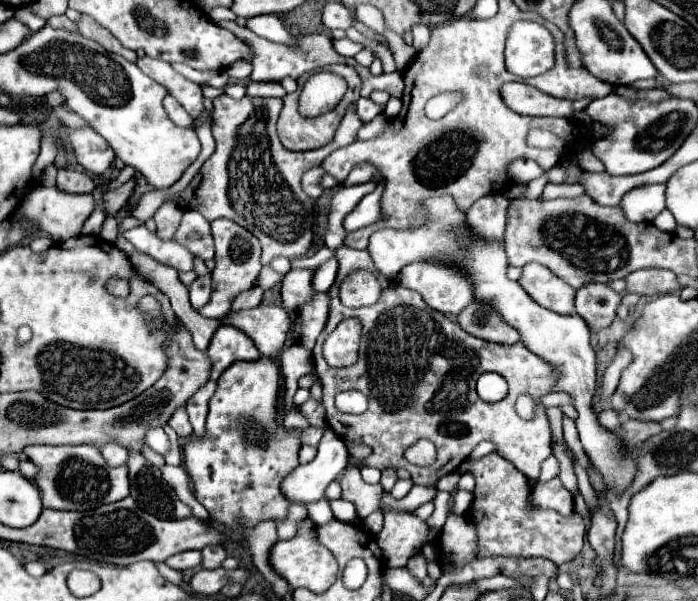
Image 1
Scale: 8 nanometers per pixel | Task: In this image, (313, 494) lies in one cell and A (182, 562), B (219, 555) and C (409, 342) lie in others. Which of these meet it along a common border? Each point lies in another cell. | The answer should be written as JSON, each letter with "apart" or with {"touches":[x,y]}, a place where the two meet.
{"A":"apart","B":"apart","C":{"touches":[336,433]}}

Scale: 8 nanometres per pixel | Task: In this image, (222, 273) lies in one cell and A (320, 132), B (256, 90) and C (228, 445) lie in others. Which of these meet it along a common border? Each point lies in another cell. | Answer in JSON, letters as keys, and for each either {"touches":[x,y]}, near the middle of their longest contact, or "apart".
{"A":"apart","B":"apart","C":"apart"}

